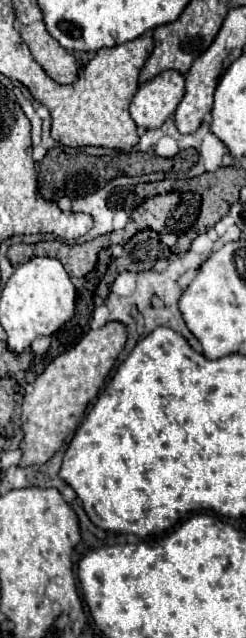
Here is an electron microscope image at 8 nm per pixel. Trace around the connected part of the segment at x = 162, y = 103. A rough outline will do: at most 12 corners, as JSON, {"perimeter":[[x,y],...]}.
{"perimeter":[[163,71],[143,83],[129,113],[157,129],[183,99],[185,79]]}

